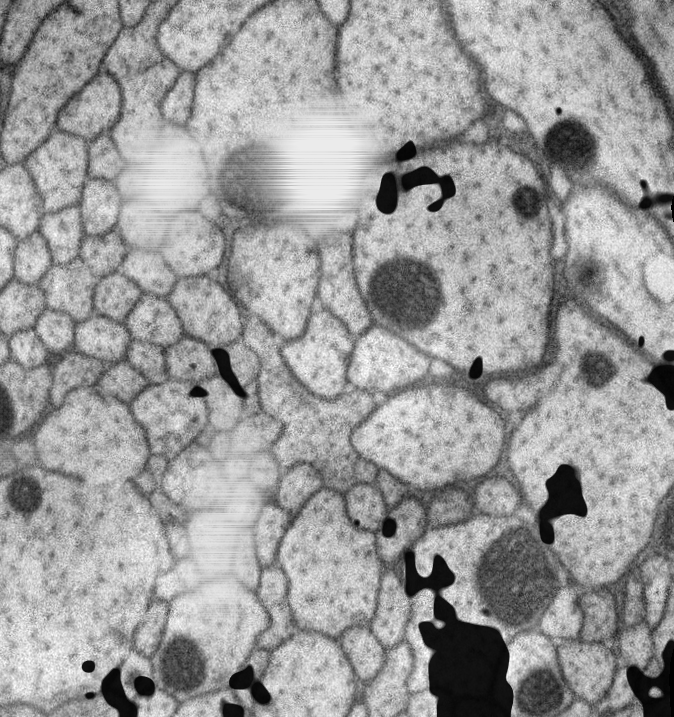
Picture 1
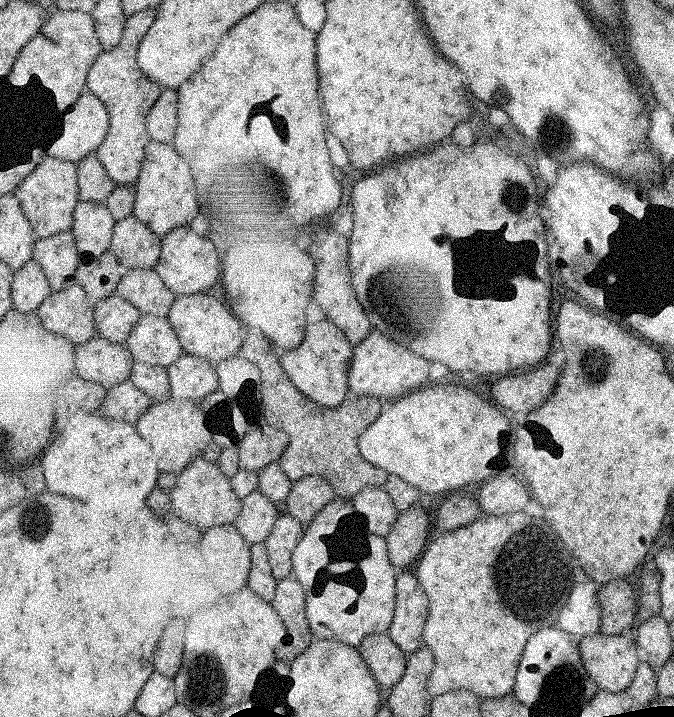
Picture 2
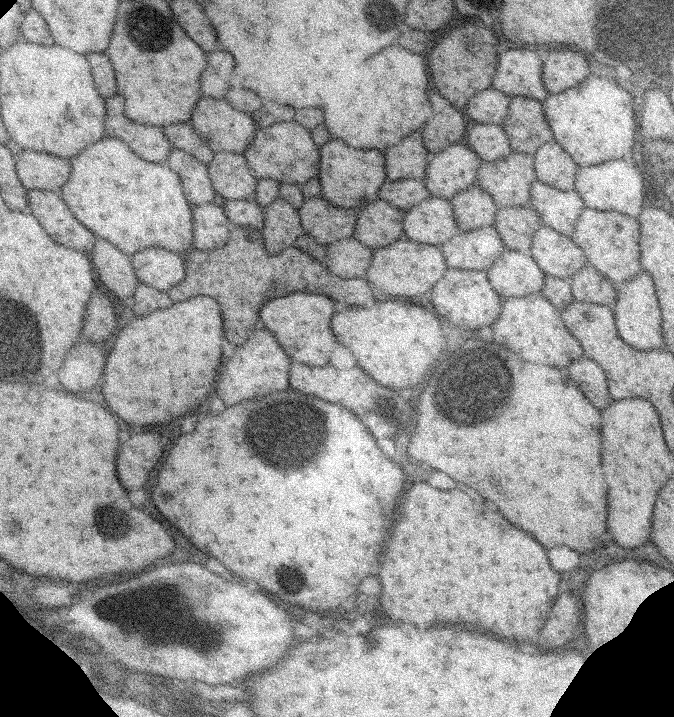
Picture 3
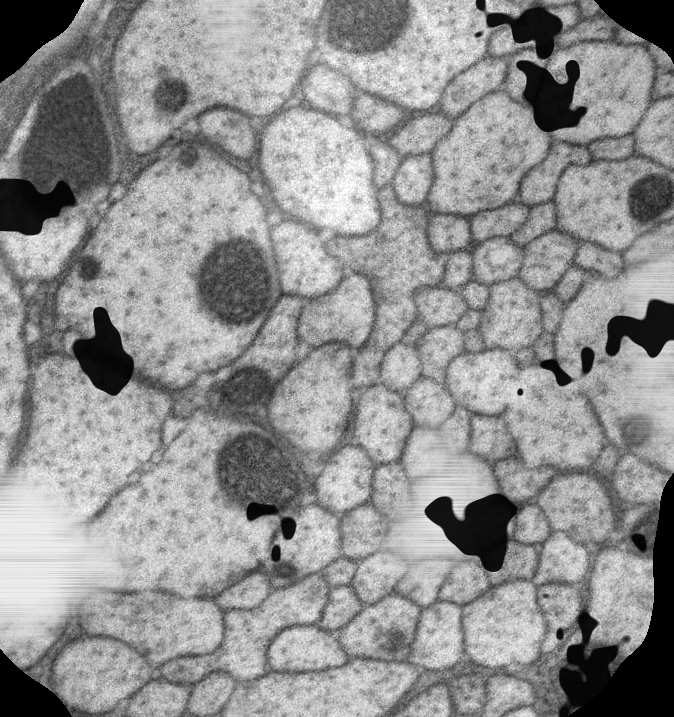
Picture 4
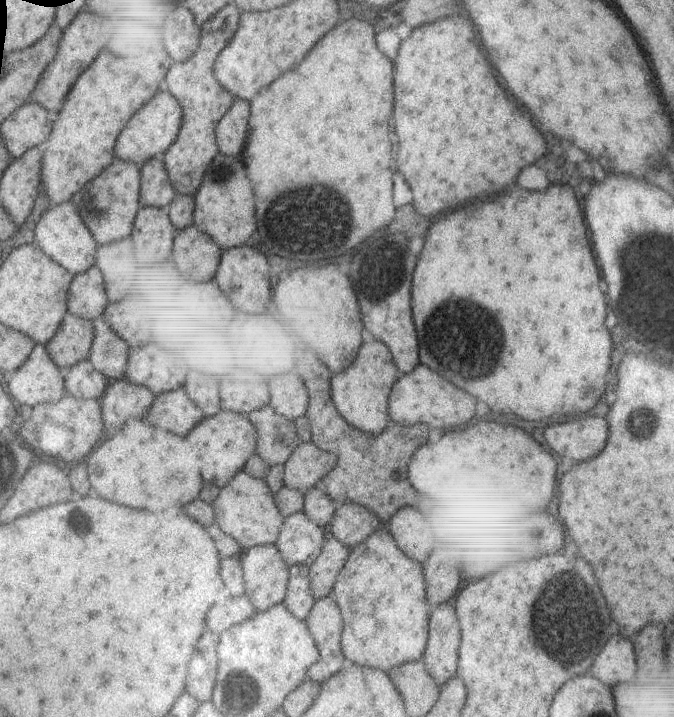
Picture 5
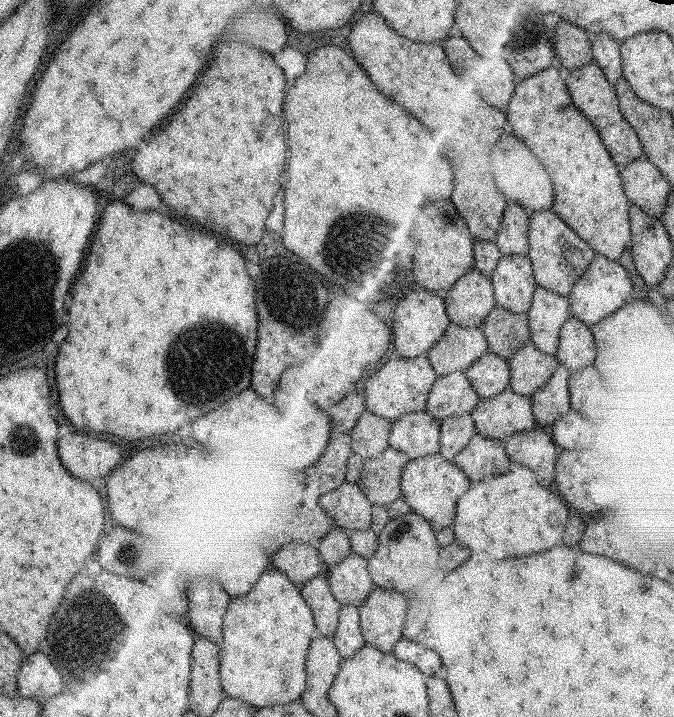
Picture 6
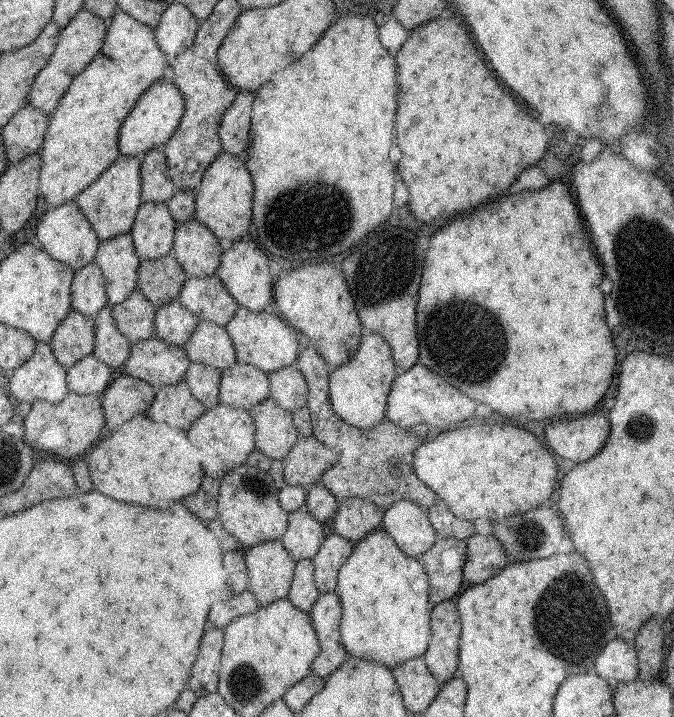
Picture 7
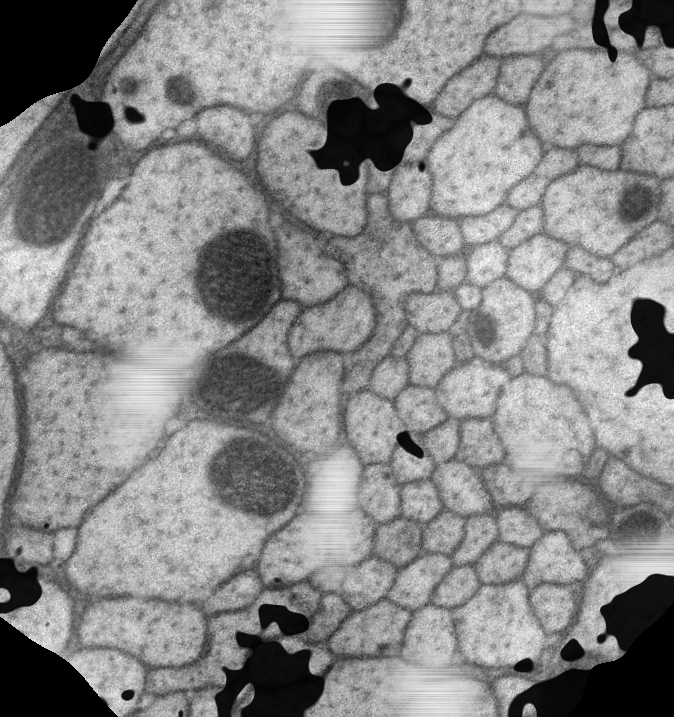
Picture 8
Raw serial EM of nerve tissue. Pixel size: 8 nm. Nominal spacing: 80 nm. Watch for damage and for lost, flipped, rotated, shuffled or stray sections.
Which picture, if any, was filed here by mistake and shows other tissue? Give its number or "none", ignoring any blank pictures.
none

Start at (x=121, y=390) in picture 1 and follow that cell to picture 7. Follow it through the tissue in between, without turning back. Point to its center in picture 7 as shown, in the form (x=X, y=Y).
(x=175, y=405)

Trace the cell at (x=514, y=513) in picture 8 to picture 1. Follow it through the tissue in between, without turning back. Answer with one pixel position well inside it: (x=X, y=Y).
(x=24, y=347)

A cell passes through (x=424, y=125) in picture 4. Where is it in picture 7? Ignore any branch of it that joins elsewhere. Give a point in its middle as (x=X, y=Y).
(x=444, y=563)

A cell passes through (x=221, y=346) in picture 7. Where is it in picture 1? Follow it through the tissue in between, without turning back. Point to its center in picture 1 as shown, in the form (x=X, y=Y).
(x=151, y=320)

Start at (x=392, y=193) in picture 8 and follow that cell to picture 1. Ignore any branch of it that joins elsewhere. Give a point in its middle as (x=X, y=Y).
(x=365, y=504)

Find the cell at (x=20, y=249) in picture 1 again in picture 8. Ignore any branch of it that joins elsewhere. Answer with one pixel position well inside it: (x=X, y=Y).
(x=461, y=582)

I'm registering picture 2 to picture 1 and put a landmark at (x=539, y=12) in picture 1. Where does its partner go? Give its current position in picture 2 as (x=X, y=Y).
(x=517, y=10)

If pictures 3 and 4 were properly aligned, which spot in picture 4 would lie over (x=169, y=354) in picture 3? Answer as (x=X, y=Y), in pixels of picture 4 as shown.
(x=329, y=176)

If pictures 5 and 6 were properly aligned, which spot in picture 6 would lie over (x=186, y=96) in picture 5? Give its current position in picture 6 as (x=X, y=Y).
(x=486, y=145)

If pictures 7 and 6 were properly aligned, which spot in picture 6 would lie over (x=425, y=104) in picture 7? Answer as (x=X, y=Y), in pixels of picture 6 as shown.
(x=255, y=129)

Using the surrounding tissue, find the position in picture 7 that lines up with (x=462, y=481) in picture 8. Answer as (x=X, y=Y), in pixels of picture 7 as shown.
(x=162, y=365)

